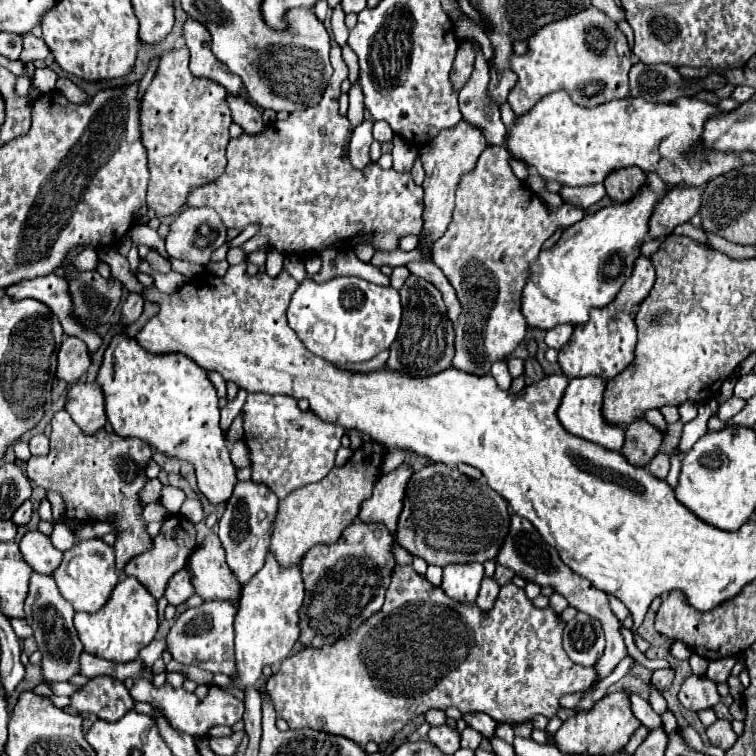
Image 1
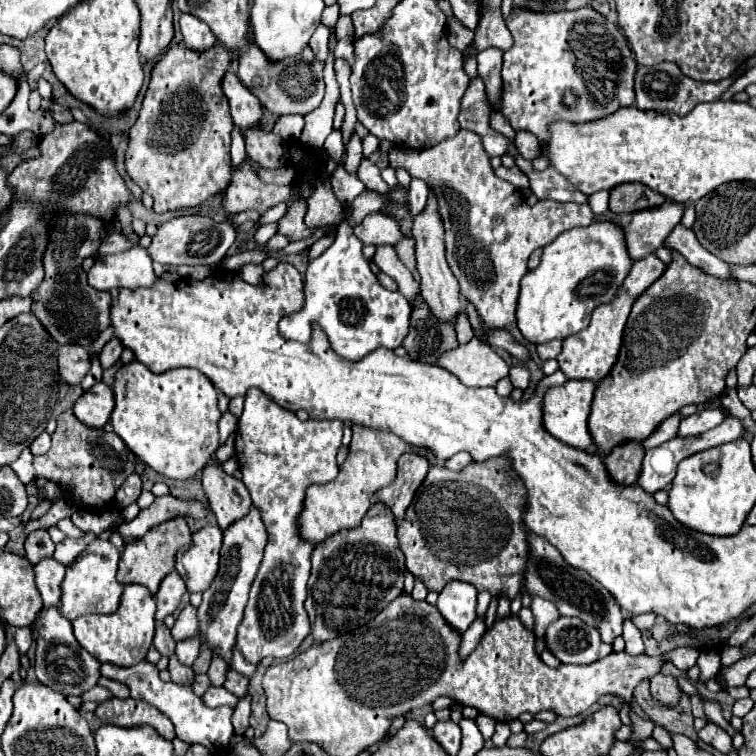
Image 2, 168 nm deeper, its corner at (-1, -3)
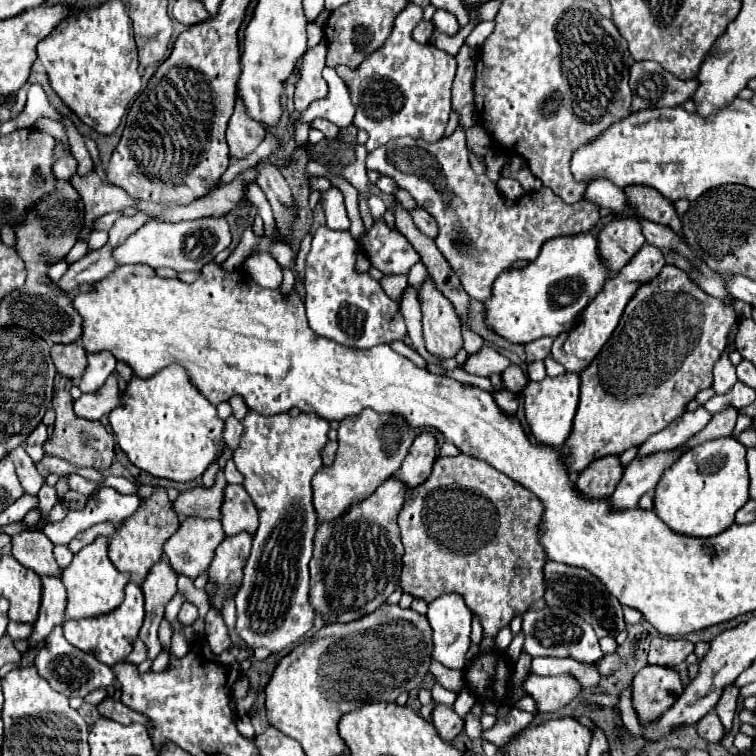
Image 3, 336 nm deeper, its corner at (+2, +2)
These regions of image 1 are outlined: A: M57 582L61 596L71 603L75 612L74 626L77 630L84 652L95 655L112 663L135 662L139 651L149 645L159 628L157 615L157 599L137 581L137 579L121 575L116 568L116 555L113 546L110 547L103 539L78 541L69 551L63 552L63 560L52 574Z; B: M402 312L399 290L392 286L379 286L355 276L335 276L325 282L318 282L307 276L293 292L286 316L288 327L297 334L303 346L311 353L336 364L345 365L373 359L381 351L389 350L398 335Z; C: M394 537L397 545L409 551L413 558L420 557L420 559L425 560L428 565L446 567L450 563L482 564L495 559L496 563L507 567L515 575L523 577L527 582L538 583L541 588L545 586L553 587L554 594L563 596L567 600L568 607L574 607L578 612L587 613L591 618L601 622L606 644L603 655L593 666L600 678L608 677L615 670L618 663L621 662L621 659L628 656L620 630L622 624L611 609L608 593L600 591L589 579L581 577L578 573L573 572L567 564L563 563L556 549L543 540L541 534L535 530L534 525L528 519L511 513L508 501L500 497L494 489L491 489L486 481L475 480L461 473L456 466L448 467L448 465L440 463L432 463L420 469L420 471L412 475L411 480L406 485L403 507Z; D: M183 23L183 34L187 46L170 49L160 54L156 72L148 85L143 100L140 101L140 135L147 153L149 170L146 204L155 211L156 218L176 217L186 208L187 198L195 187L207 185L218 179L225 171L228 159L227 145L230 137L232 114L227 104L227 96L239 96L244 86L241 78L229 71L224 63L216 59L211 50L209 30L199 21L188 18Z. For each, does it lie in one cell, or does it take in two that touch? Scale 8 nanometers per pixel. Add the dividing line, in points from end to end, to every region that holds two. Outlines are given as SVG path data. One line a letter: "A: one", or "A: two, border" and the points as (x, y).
A: two, border (121, 576), (100, 609), (90, 613), (86, 611), (76, 612)
B: one
C: two, border (511, 513), (508, 532), (496, 554), (496, 559)
D: two, border (186, 46), (189, 52), (188, 69), (196, 76), (218, 82), (228, 94)

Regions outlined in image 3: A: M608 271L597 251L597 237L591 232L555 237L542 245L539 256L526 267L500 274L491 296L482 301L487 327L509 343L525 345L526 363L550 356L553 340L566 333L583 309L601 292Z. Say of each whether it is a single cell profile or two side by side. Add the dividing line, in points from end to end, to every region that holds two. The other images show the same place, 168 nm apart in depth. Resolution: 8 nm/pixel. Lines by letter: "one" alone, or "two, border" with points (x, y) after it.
A: two, border (554, 337), (540, 336), (530, 340), (525, 345)

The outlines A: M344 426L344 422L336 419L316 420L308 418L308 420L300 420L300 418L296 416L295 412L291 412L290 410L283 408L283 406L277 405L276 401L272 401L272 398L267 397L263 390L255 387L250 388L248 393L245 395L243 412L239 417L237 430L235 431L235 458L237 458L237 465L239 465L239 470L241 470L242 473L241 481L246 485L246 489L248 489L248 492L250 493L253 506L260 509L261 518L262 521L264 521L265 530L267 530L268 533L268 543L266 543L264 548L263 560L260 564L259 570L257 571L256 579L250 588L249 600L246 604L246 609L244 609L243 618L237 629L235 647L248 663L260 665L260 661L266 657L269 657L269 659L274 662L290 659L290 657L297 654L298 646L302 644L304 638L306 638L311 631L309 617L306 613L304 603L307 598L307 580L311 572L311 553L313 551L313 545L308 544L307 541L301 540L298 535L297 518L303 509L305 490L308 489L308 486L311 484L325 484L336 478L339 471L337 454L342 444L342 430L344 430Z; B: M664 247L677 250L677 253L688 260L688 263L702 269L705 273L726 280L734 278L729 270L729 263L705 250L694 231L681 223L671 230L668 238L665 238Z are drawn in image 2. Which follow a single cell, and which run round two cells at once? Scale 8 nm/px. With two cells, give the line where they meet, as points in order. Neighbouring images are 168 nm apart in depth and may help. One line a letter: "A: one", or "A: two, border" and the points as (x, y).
A: one
B: one

